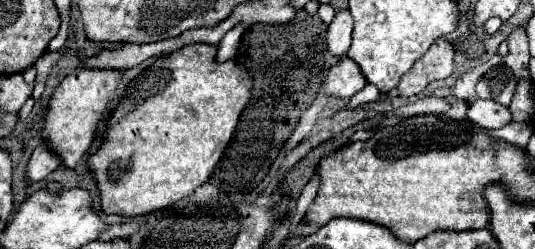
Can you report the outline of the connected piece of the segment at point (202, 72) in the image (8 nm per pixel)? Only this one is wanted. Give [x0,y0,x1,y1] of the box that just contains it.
[88,43,252,217]

